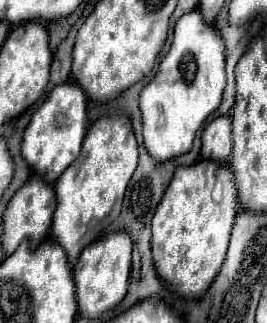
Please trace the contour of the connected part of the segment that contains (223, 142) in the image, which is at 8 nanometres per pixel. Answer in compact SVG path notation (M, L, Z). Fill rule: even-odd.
M230 115L216 117L202 133L202 157L226 163L232 153L232 121Z

